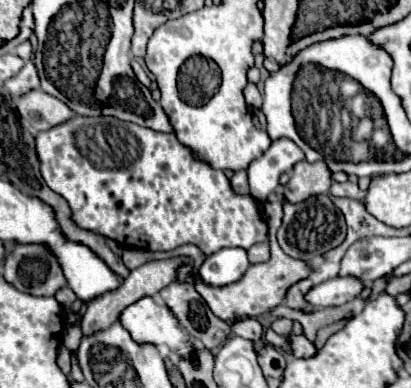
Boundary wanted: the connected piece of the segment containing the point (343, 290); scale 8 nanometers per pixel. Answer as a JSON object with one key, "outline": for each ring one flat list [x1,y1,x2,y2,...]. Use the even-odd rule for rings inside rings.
{"outline":[[338,276,322,282,320,286,314,286,306,294,306,300,316,308,340,306,360,296,362,290,364,290,364,282,356,280,356,276]]}

